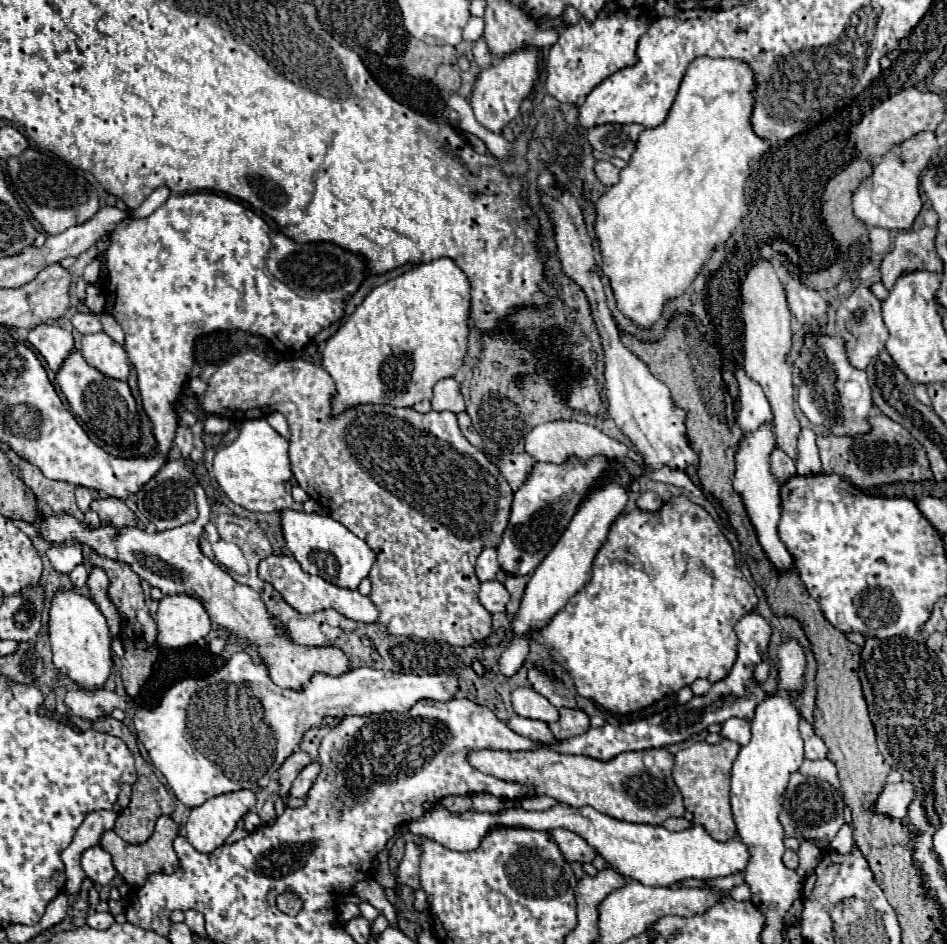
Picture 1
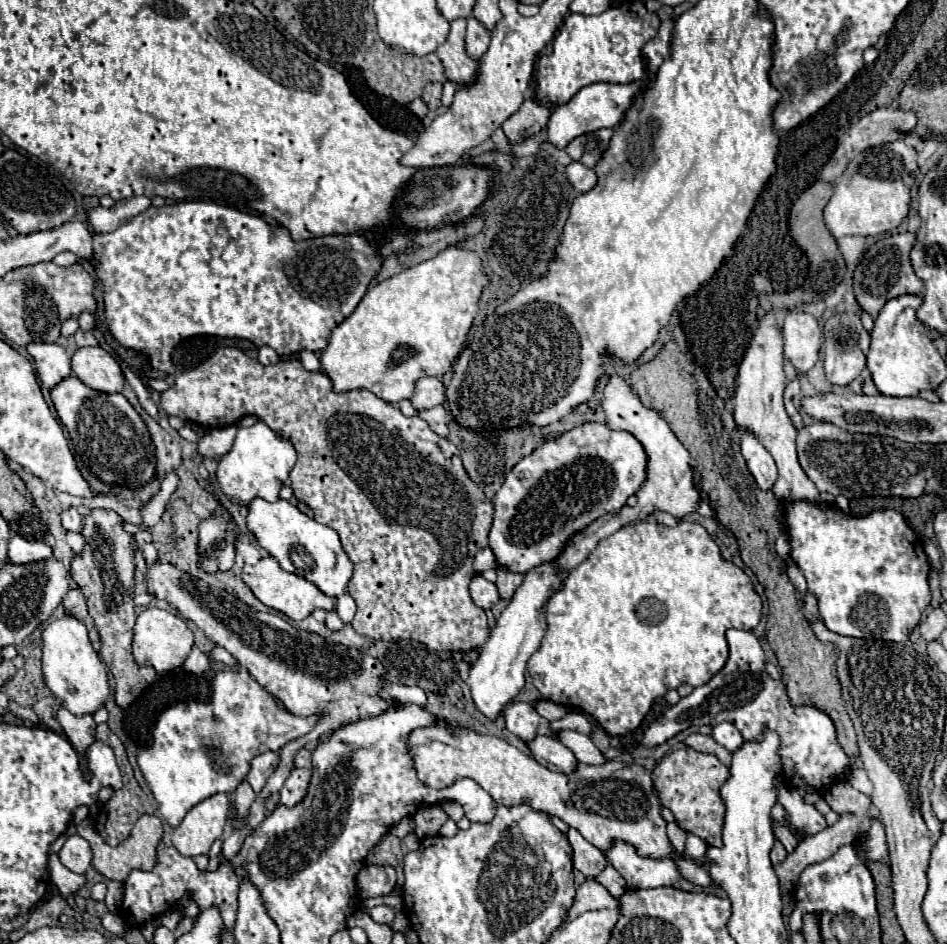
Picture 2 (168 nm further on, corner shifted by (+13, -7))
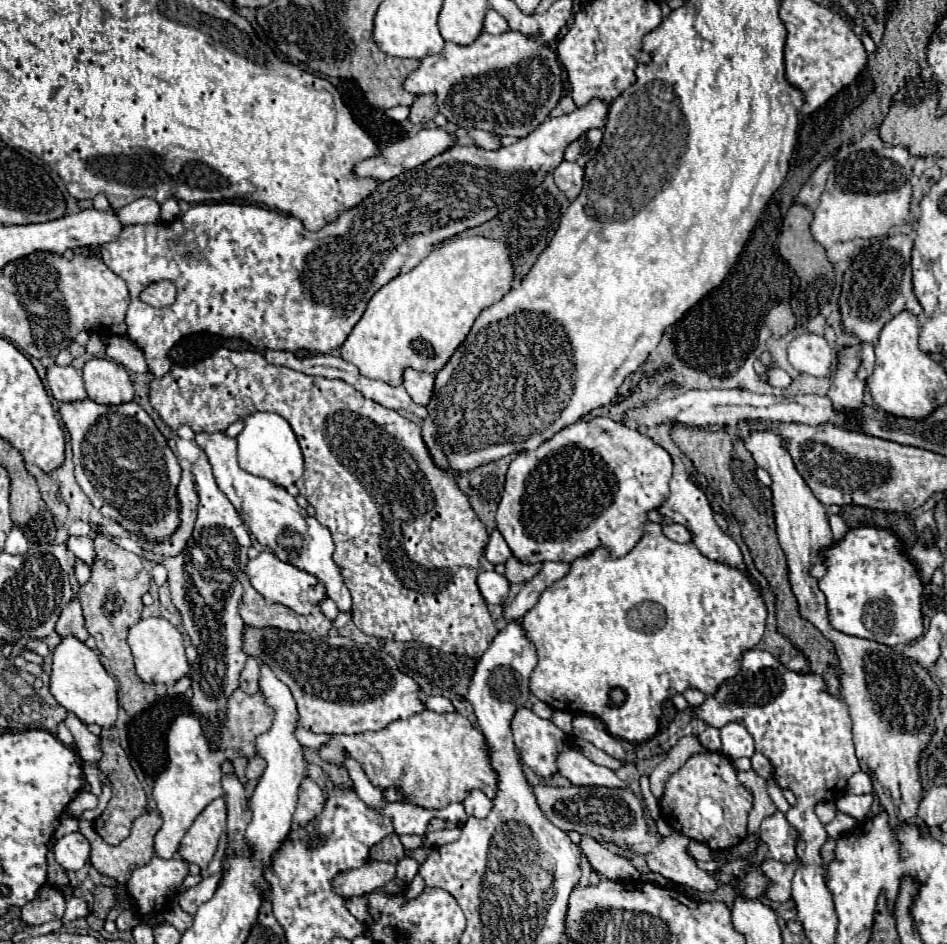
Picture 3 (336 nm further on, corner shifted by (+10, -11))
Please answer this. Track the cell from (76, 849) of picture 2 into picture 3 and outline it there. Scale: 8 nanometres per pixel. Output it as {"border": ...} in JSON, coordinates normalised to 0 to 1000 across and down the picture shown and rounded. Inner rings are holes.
{"border":[[[84,881],[70,883],[68,888],[63,888],[57,894],[57,907],[59,907],[59,913],[70,924],[80,924],[95,909],[95,894],[93,894],[93,890]]]}

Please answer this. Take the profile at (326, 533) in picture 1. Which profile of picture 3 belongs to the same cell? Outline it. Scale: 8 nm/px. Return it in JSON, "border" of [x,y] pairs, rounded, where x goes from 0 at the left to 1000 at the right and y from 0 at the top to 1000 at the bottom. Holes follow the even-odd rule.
{"border":[[[211,458],[211,460],[207,460],[207,470],[220,483],[220,489],[226,498],[230,517],[241,525],[241,530],[251,540],[256,551],[262,555],[262,559],[270,568],[270,572],[277,578],[291,585],[291,589],[298,595],[310,597],[313,602],[334,610],[344,621],[346,633],[351,633],[355,638],[359,648],[370,646],[370,627],[361,614],[357,597],[351,591],[353,574],[351,574],[348,561],[344,557],[340,557],[334,549],[325,547],[325,542],[321,538],[317,538],[313,534],[313,530],[300,517],[287,513],[281,506],[272,506],[272,504],[258,500],[251,494],[247,464],[239,462],[237,458],[224,458],[224,460]]]}

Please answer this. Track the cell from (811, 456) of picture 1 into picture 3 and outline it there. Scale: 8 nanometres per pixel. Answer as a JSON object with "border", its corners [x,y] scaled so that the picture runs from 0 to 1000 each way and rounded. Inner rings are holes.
{"border":[[[845,354],[832,367],[832,381],[843,394],[857,398],[876,398],[879,371],[870,356]]]}

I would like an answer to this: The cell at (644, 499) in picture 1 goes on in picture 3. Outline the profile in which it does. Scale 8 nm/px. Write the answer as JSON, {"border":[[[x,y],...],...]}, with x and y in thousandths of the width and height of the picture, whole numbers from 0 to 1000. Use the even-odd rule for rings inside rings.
{"border":[[[701,555],[699,564],[712,574],[729,574],[729,564],[720,555]]]}

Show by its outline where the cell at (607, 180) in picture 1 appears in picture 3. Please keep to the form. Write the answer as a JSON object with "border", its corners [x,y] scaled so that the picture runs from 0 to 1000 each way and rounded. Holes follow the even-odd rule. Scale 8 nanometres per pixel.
{"border":[[[593,172],[587,180],[585,180],[585,193],[587,197],[602,210],[606,212],[610,208],[610,203],[615,201],[617,195],[617,180],[606,174],[606,172]]]}

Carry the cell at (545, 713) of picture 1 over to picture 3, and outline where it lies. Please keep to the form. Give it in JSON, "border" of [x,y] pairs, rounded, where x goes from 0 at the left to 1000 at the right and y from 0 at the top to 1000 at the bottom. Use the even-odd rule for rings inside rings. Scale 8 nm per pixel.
{"border":[[[547,750],[541,761],[541,775],[551,805],[568,822],[577,824],[587,818],[587,799],[600,790],[600,780],[583,763],[574,763],[558,750]]]}

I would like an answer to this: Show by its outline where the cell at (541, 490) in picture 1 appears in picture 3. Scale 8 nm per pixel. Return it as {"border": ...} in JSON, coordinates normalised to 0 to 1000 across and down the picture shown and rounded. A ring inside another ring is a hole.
{"border":[[[644,443],[610,445],[604,451],[593,453],[585,464],[577,466],[570,475],[566,475],[562,479],[547,481],[547,485],[539,492],[536,502],[534,502],[532,523],[530,523],[530,530],[526,534],[526,564],[532,568],[536,581],[541,583],[541,587],[553,597],[566,597],[566,595],[577,595],[577,593],[583,593],[583,595],[606,595],[608,591],[621,587],[623,583],[627,583],[631,578],[640,578],[648,591],[655,591],[655,589],[661,589],[672,578],[672,574],[676,572],[680,555],[684,553],[682,551],[682,542],[684,540],[693,540],[703,530],[707,504],[710,504],[710,485],[707,485],[707,481],[699,472],[695,472],[688,464],[684,464],[682,460],[678,460],[678,458],[674,458],[669,453],[663,453],[661,449],[648,447]]]}

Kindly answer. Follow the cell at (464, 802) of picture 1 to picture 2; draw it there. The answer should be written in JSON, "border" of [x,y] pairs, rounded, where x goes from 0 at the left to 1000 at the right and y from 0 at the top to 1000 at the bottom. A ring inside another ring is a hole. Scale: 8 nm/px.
{"border":[[[449,854],[449,856],[440,858],[440,862],[438,862],[438,873],[440,873],[438,883],[442,888],[459,886],[466,879],[466,875],[470,873],[470,869],[472,869],[472,862],[464,854],[453,854],[453,856]]]}

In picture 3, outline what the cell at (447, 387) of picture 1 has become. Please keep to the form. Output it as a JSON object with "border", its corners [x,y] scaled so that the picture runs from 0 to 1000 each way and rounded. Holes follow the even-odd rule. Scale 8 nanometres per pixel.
{"border":[[[431,390],[427,394],[427,411],[439,428],[450,430],[454,426],[456,415],[458,415],[458,396]]]}

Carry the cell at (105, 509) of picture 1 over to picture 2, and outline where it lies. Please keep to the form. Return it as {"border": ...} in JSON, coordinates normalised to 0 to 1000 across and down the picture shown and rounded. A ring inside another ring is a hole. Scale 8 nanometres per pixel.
{"border":[[[98,540],[88,551],[88,570],[90,581],[75,595],[75,610],[83,619],[92,646],[100,657],[100,665],[107,678],[107,699],[121,716],[121,744],[128,750],[134,750],[159,722],[164,722],[166,712],[155,706],[143,703],[138,695],[140,661],[143,661],[143,585],[145,574],[138,566],[128,559],[130,551],[119,540]]]}

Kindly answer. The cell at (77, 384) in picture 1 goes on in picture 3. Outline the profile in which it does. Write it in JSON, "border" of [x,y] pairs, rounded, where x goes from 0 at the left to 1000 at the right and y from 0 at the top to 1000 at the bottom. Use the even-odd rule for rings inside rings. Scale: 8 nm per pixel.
{"border":[[[95,422],[84,424],[82,428],[65,428],[63,441],[74,460],[76,481],[78,481],[78,502],[89,523],[95,528],[97,536],[103,538],[110,547],[122,551],[135,564],[148,564],[156,572],[173,572],[188,557],[188,530],[186,515],[190,508],[190,494],[186,483],[175,470],[175,464],[169,460],[161,443],[144,428],[122,428],[112,430]]]}

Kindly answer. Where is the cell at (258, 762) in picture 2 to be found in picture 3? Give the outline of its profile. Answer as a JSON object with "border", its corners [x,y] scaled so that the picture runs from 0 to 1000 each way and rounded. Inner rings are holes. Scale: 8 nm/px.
{"border":[[[268,801],[266,805],[262,805],[260,824],[262,826],[272,826],[272,822],[277,822],[277,814],[281,814],[281,805],[277,805],[277,801]]]}

